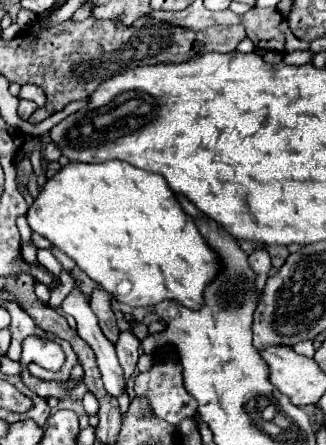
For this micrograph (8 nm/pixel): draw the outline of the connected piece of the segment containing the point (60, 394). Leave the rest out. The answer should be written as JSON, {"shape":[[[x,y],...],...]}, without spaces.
{"shape":[[[22,364],[20,376],[22,376],[22,382],[42,398],[60,398],[62,400],[70,394],[70,390],[66,388],[64,382],[46,382],[46,380],[40,380],[36,376],[30,376],[30,372],[26,370],[26,364]]]}

